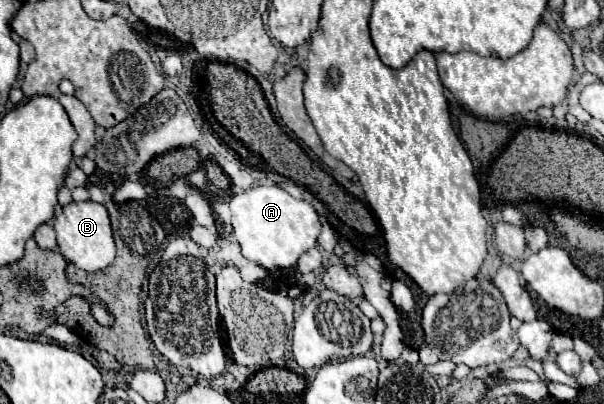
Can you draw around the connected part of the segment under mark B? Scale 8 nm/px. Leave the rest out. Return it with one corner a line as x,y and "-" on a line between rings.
71,202
61,208
61,212
55,216
53,224
57,232
57,244
61,254
67,262
75,264
77,268
85,272
99,272
105,270
115,260
115,240
113,230
109,222
109,212
103,204
97,202

